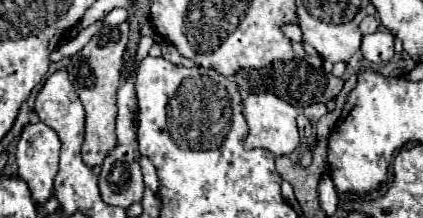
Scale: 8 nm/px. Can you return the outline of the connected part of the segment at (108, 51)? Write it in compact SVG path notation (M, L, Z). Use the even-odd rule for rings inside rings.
M121 24L117 28L103 26L101 32L97 32L91 42L73 54L67 64L69 78L75 86L75 92L79 94L85 112L87 112L87 122L85 122L85 142L81 148L81 156L87 166L99 166L103 158L109 154L109 150L115 146L115 118L117 118L117 106L115 106L115 96L119 88L119 78L121 78L121 66L123 66L123 52L127 44L127 34L129 34L129 24Z

